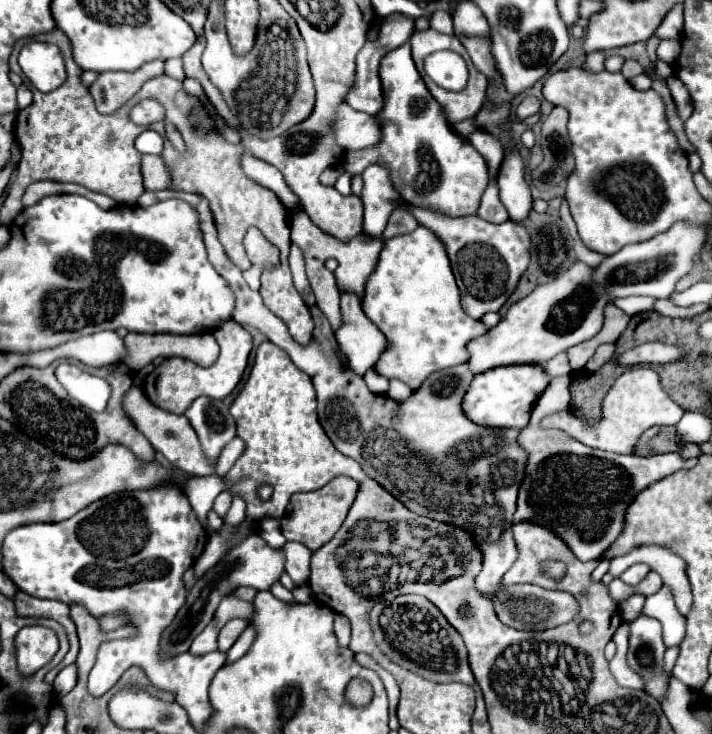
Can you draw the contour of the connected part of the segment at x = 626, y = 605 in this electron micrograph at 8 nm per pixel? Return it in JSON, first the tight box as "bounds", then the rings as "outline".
{"bounds":[619,593,645,621],"outline":[[[635,593],[635,595],[631,595],[629,599],[625,599],[623,603],[619,603],[619,611],[621,611],[623,621],[635,619],[635,617],[639,615],[641,607],[643,607],[643,601],[645,601],[645,597],[639,595],[639,593]]]}

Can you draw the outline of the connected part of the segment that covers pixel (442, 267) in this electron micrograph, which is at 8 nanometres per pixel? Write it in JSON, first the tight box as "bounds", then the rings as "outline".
{"bounds":[363,225,487,389],"outline":[[[421,225],[413,233],[397,235],[385,243],[379,255],[377,269],[373,271],[365,287],[363,311],[385,333],[387,341],[391,341],[389,349],[379,357],[375,365],[377,371],[387,379],[401,379],[411,389],[417,389],[417,385],[421,385],[421,381],[425,381],[425,377],[429,377],[429,373],[433,371],[465,363],[465,345],[471,339],[487,333],[485,325],[477,319],[471,319],[459,303],[459,289],[451,271],[445,243]]]}

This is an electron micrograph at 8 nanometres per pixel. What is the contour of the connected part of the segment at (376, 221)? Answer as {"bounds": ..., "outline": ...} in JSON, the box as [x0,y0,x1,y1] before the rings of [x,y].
{"bounds":[361,165,401,237],"outline":[[[371,165],[363,171],[361,195],[363,195],[363,205],[365,205],[363,231],[371,237],[381,237],[391,211],[401,203],[385,167]]]}

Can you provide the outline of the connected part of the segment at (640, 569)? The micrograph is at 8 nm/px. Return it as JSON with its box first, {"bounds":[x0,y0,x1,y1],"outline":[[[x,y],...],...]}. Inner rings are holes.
{"bounds":[621,563,651,585],"outline":[[[639,563],[639,565],[629,567],[629,569],[621,575],[621,579],[623,579],[627,585],[639,585],[639,583],[645,579],[645,575],[647,575],[649,571],[651,571],[651,569],[649,569],[649,565]]]}

